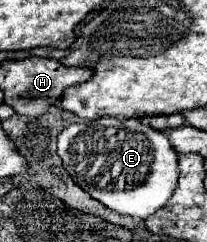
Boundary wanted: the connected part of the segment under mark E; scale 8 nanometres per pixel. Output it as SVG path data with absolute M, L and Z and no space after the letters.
M101 117L95 121L83 121L65 127L57 137L57 155L63 159L63 167L73 177L73 181L85 189L93 199L101 201L111 211L129 217L151 217L155 215L173 195L179 177L179 153L171 149L167 135L159 129L153 129L143 119L117 119Z

